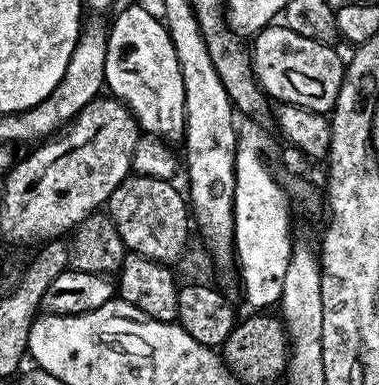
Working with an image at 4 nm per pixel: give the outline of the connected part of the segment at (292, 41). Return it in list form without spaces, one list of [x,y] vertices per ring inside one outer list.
[[[270,25],[258,31],[252,40],[251,58],[257,81],[270,100],[282,99],[281,103],[290,107],[306,107],[308,111],[329,113],[336,108],[341,87],[345,84],[346,64],[343,59],[341,63],[340,57],[333,50],[330,44],[320,43],[311,37],[299,37],[299,33],[287,29],[284,25]]]

